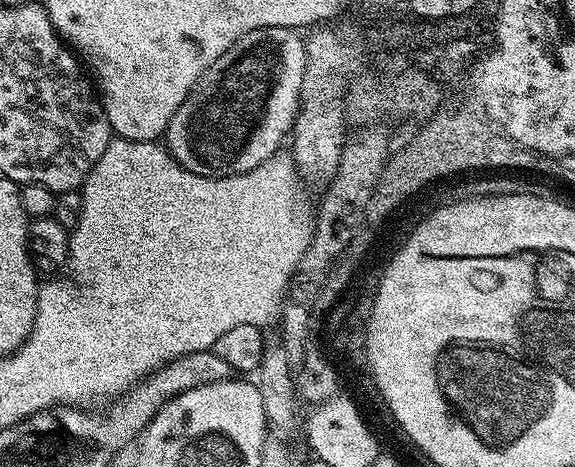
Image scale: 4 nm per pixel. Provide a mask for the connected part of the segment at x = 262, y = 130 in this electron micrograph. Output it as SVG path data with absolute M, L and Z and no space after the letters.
M260 28L259 30L251 30L251 34L239 38L231 46L231 50L227 50L227 54L223 54L223 58L215 58L215 62L211 62L211 66L199 78L199 82L191 90L191 94L187 94L183 106L179 106L179 110L175 110L175 114L169 123L169 128L163 137L165 147L168 148L169 153L175 158L175 162L179 162L179 166L183 166L200 176L238 176L259 167L265 160L270 160L271 157L278 155L280 148L277 147L284 140L286 143L287 137L292 133L293 123L297 121L297 112L301 108L304 73L305 40L300 31L292 28Z

